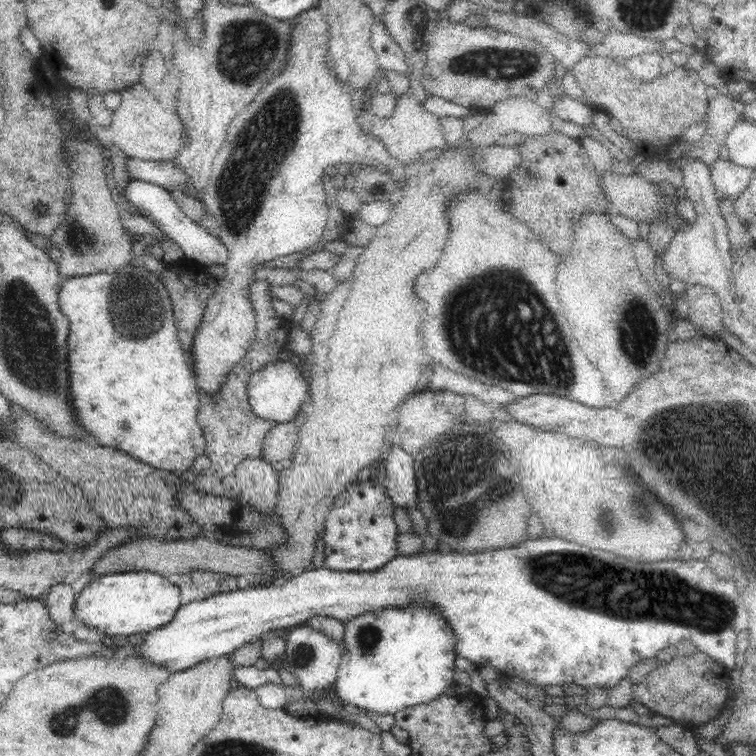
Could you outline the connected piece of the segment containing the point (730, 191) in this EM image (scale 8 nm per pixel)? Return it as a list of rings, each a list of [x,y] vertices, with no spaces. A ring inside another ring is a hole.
[[[719,158],[714,161],[709,170],[719,201],[724,194],[735,201],[749,185],[754,172],[753,168],[741,167],[732,160],[722,161]]]

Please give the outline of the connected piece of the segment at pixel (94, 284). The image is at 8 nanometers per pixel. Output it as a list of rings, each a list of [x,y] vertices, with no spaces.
[[[129,263],[115,273],[98,272],[98,274],[65,279],[59,288],[57,303],[62,314],[67,318],[68,398],[72,402],[70,406],[72,406],[72,412],[74,412],[78,427],[102,447],[114,448],[142,464],[147,464],[156,470],[172,472],[175,476],[181,477],[192,466],[192,462],[198,456],[203,456],[206,442],[202,438],[200,427],[198,427],[197,414],[200,393],[191,375],[189,359],[181,347],[177,328],[175,327],[171,300],[163,282],[145,267],[136,267]]]

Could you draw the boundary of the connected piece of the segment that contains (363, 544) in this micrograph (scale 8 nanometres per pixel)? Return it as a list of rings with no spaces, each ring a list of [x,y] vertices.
[[[376,476],[359,483],[353,481],[334,500],[324,528],[325,567],[335,571],[369,571],[385,565],[396,557],[394,539],[396,525],[392,520],[394,507],[385,495],[385,488],[374,485]]]

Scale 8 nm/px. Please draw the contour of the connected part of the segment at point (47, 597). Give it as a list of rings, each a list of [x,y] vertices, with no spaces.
[[[56,583],[51,586],[43,597],[43,601],[48,607],[48,612],[60,629],[67,621],[74,620],[73,604],[75,598],[76,593],[73,588],[66,583]]]

